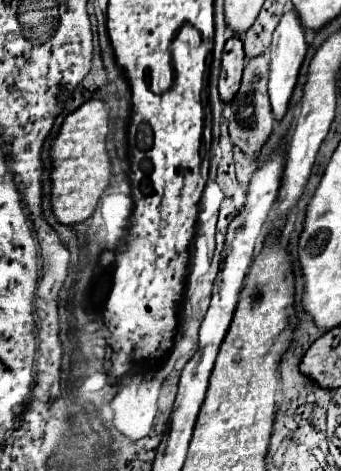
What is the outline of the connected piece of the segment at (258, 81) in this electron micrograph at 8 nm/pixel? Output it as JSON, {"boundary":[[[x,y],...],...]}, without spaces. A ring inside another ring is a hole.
{"boundary":[[[261,53],[259,57],[251,57],[245,59],[245,69],[243,69],[243,79],[241,79],[241,87],[239,93],[235,93],[233,101],[229,103],[229,135],[231,141],[249,157],[257,157],[261,145],[265,143],[265,139],[269,137],[271,129],[273,129],[273,111],[271,111],[271,103],[267,97],[267,77],[269,77],[269,65],[267,65],[267,53]]]}

